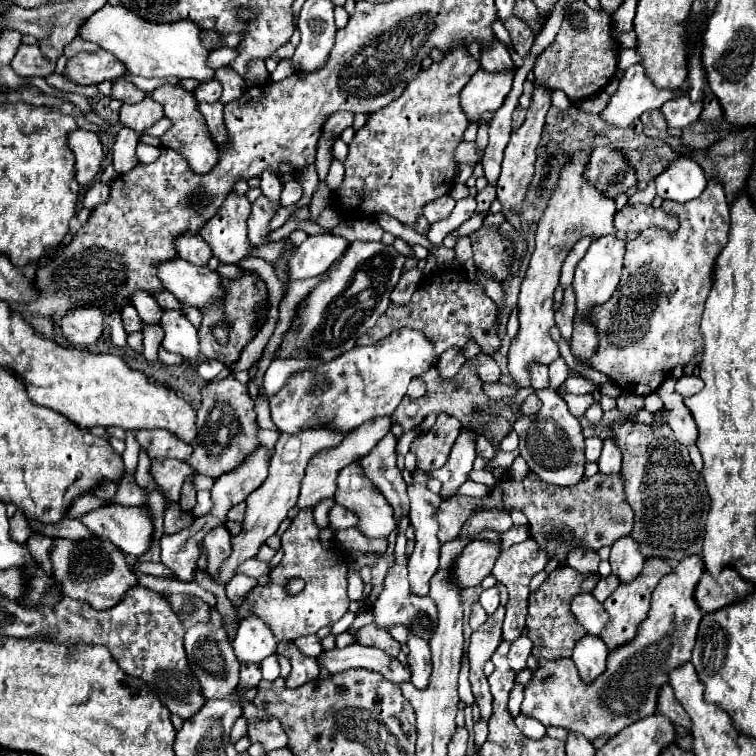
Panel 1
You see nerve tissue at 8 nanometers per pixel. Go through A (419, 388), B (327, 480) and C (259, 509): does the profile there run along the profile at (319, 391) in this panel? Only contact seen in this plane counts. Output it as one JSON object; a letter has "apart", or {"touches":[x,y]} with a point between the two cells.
{"A":{"touches":[409,382]},"B":{"touches":[365,422]},"C":{"touches":[313,427]}}

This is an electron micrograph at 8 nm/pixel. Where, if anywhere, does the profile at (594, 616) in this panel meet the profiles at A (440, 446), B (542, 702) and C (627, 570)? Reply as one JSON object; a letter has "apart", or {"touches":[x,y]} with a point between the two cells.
{"A":"apart","B":"apart","C":"apart"}

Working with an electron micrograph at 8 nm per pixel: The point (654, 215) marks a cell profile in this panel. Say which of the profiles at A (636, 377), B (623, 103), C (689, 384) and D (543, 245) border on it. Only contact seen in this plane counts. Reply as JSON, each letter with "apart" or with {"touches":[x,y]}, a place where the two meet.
{"A":{"touches":[664,227]},"B":"apart","C":"apart","D":{"touches":[612,220]}}

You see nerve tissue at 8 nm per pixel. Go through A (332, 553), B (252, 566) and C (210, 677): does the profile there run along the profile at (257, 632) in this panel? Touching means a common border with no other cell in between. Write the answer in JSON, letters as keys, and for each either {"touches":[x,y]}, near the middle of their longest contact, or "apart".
{"A":{"touches":[264,622]},"B":"apart","C":{"touches":[234,654]}}

